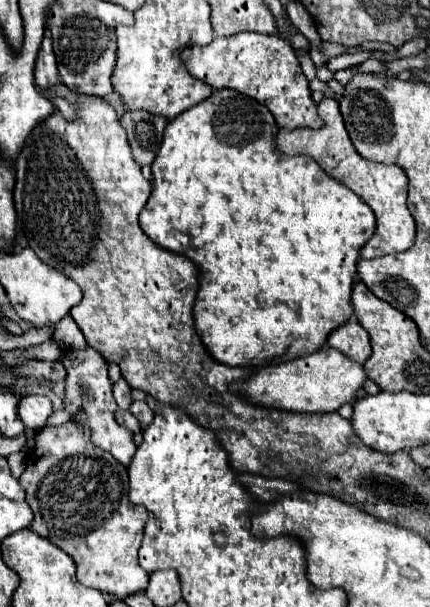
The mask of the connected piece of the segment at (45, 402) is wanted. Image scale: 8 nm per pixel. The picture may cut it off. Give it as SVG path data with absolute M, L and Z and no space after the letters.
M23 396L23 402L19 402L19 416L23 424L31 430L43 430L47 426L49 416L53 414L53 404L47 396Z

